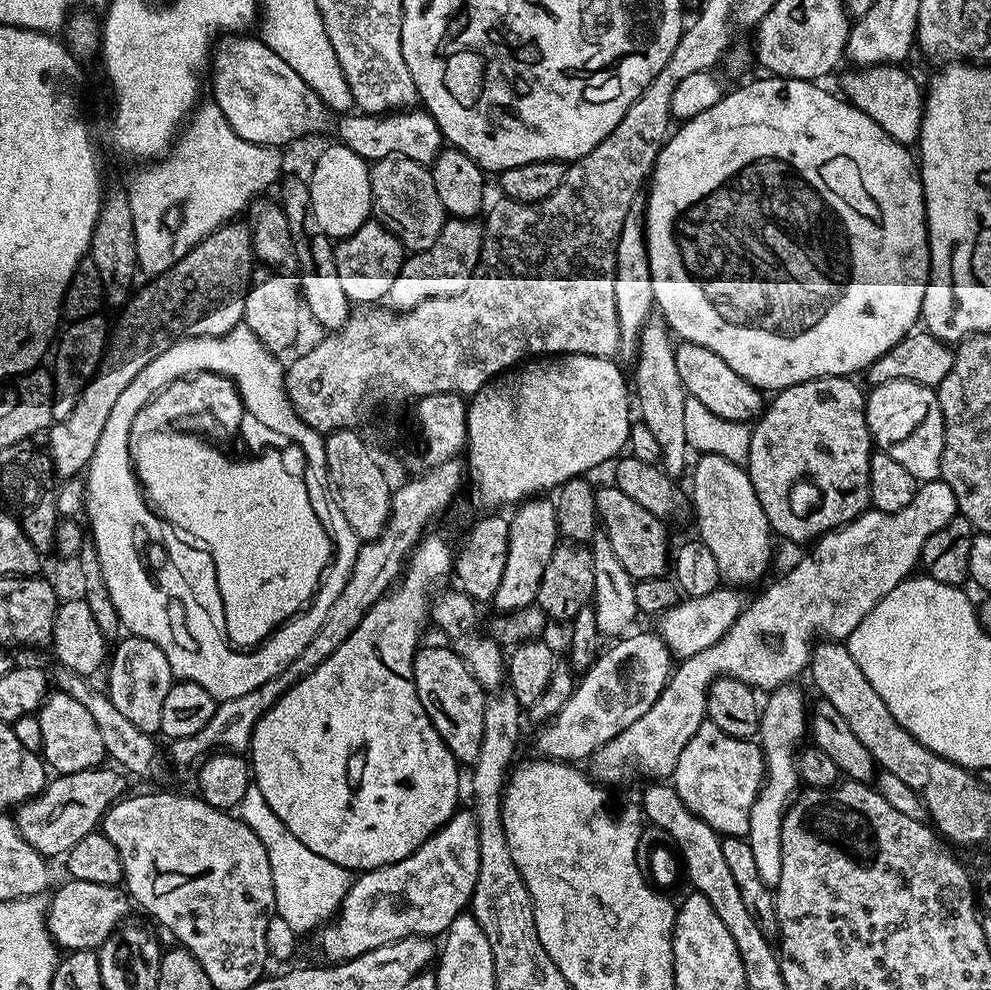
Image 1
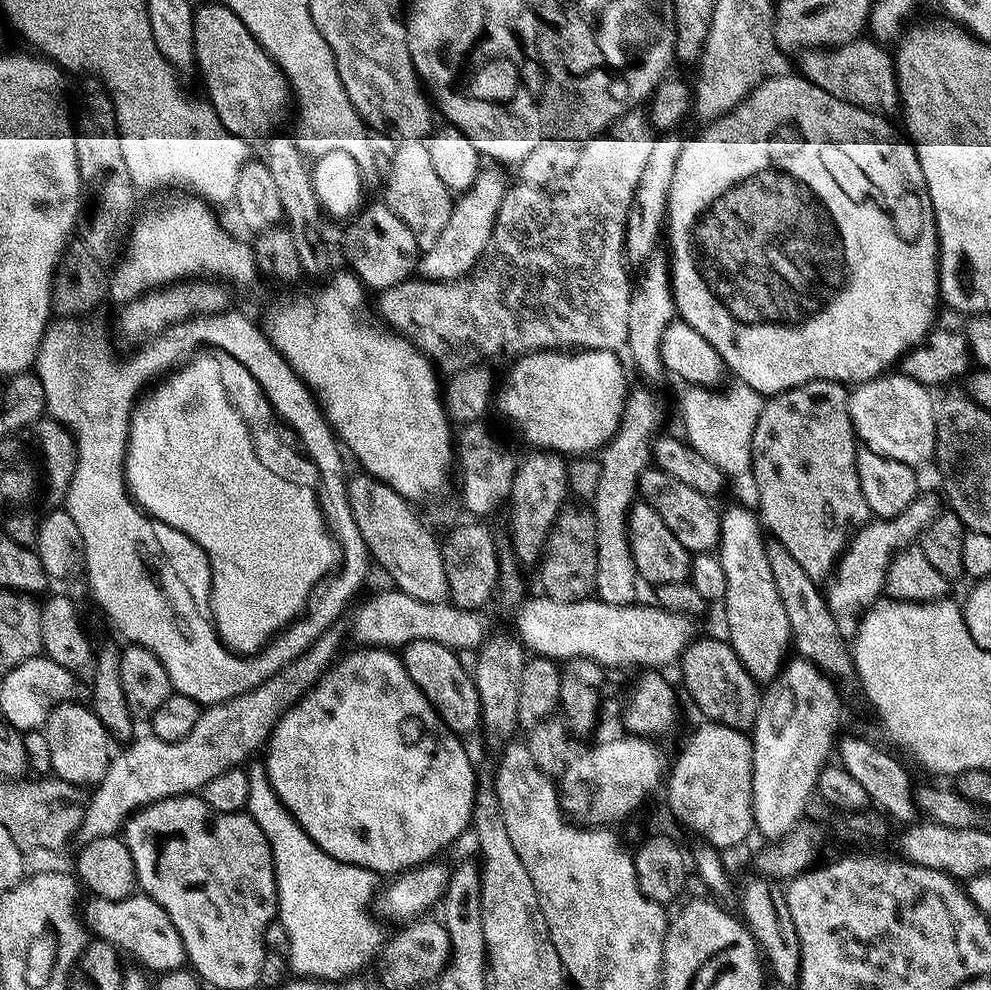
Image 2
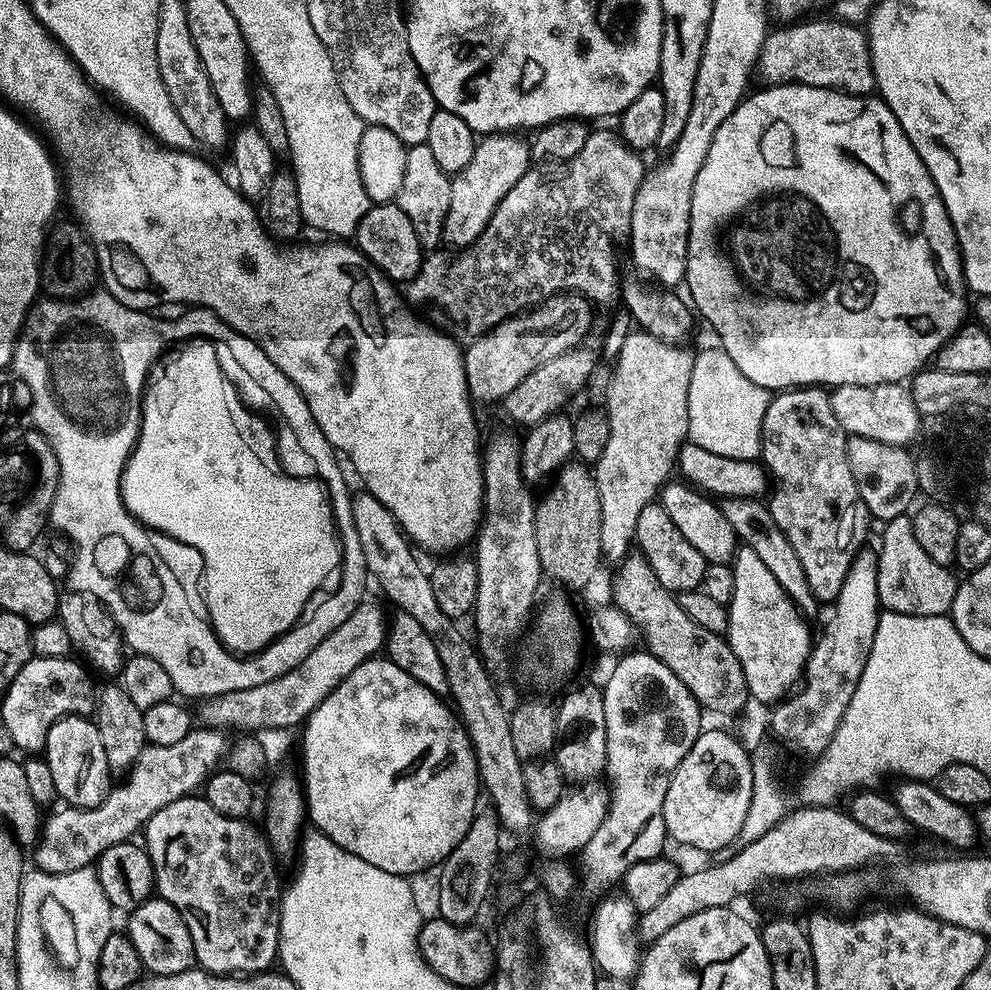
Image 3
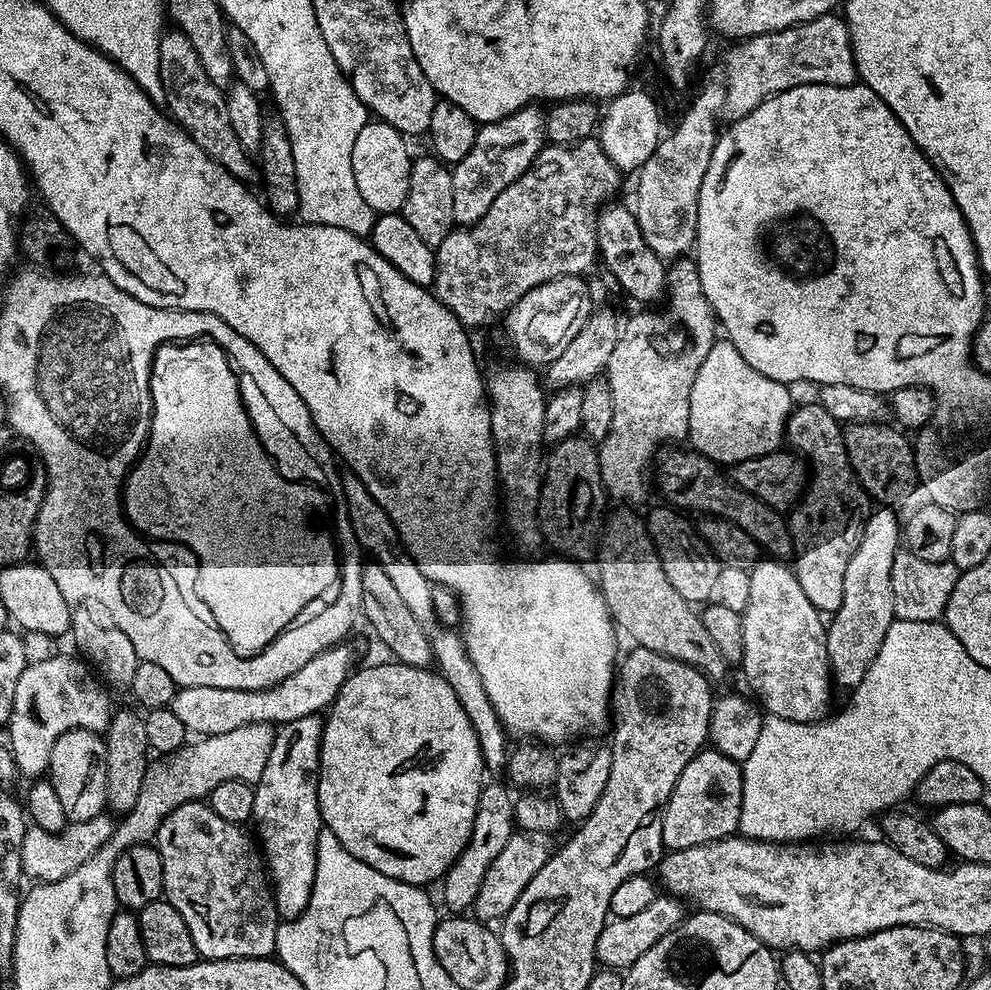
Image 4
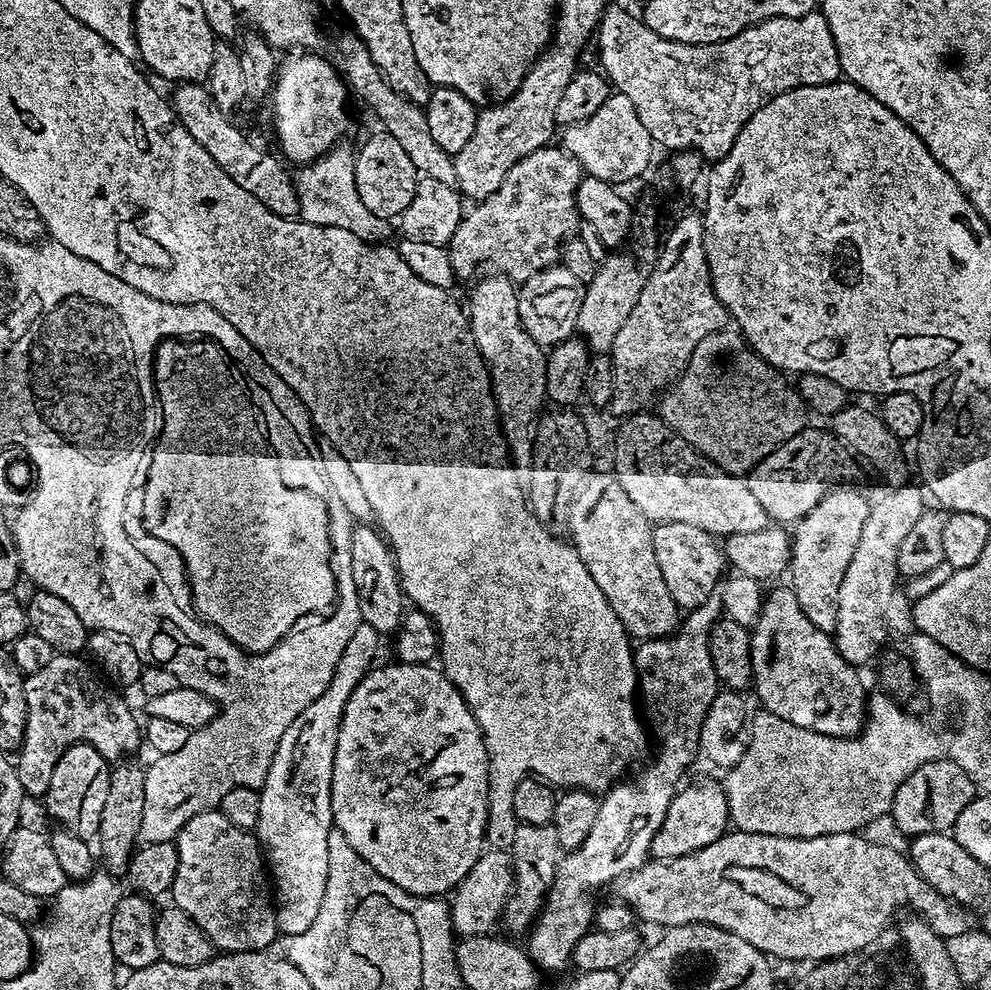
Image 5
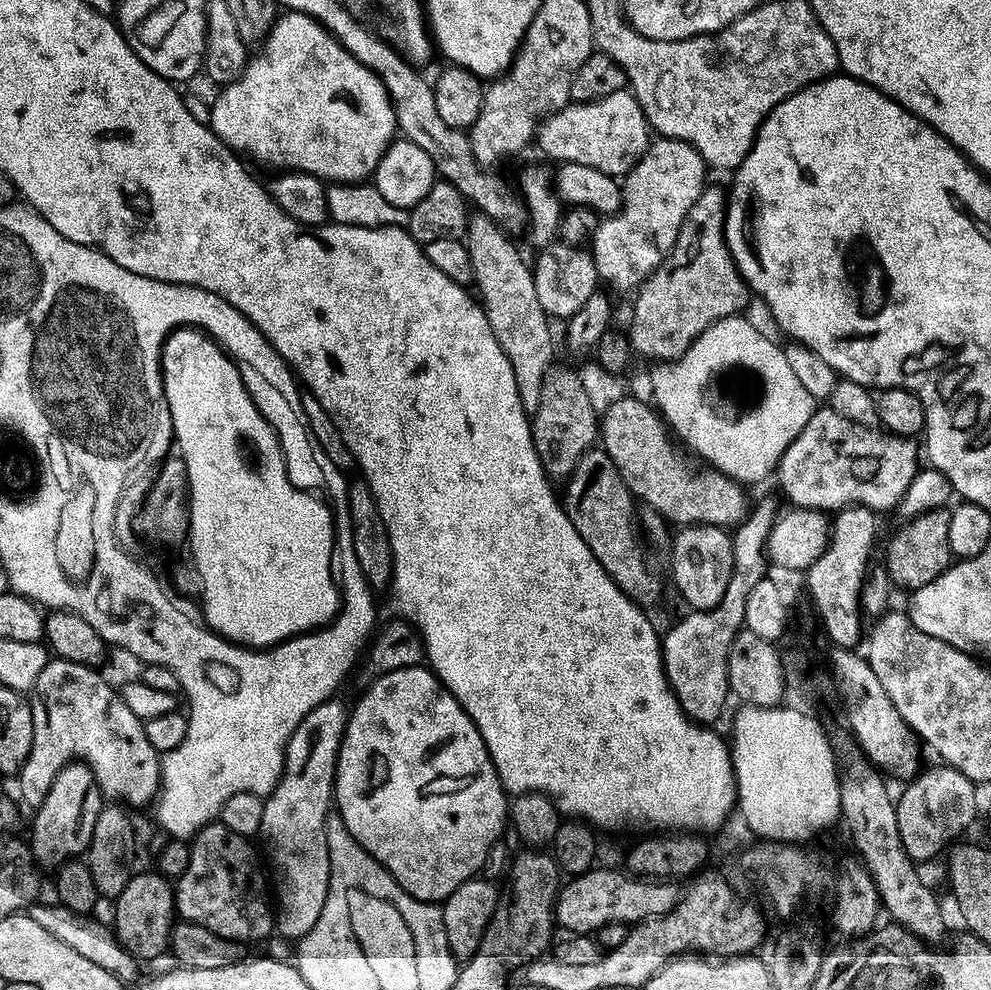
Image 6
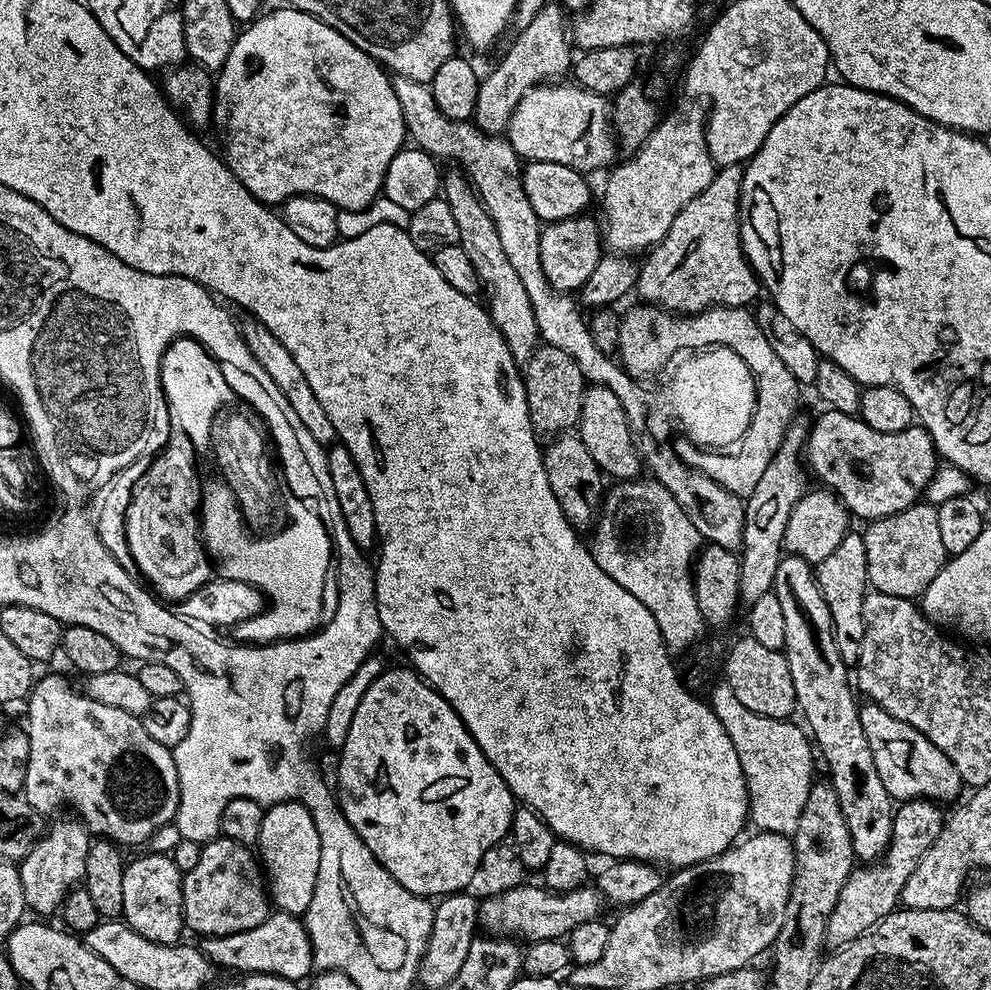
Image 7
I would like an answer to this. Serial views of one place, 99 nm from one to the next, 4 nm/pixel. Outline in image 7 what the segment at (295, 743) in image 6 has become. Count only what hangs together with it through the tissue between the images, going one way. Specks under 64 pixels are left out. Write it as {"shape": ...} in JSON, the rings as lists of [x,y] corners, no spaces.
{"shape":[[[283,800],[281,804],[271,805],[265,811],[258,859],[266,877],[266,891],[271,903],[279,911],[303,917],[310,906],[310,900],[314,898],[320,861],[318,826],[314,826],[314,818],[304,804],[297,800]]]}

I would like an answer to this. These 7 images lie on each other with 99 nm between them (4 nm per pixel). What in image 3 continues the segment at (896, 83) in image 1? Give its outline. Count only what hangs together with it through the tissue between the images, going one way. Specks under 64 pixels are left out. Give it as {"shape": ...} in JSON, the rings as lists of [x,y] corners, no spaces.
{"shape":[[[838,18],[832,20],[810,20],[805,22],[792,22],[787,26],[780,26],[780,29],[769,31],[768,36],[764,39],[764,51],[760,54],[758,61],[759,71],[764,71],[764,76],[769,85],[773,84],[809,84],[810,86],[818,86],[819,88],[835,88],[838,92],[849,92],[851,96],[867,96],[875,89],[876,79],[874,78],[874,70],[872,69],[872,59],[870,58],[870,50],[868,49],[867,35],[857,25],[846,24]]]}

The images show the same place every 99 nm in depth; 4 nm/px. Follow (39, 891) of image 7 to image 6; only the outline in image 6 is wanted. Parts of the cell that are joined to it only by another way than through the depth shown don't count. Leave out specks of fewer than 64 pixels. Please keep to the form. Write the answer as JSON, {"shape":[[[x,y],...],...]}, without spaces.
{"shape":[[[83,762],[67,764],[56,775],[46,798],[35,809],[36,817],[32,820],[32,840],[30,839],[33,857],[41,865],[54,866],[83,857],[90,846],[94,822],[98,822],[101,807],[102,793],[91,768]]]}

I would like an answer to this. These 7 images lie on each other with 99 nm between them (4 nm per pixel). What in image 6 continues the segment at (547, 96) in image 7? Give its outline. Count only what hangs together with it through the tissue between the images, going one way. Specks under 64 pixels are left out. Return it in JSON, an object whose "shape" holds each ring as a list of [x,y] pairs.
{"shape":[[[625,90],[589,104],[569,103],[539,125],[538,144],[555,162],[592,166],[607,176],[623,178],[639,162],[650,143],[648,120],[635,96]]]}

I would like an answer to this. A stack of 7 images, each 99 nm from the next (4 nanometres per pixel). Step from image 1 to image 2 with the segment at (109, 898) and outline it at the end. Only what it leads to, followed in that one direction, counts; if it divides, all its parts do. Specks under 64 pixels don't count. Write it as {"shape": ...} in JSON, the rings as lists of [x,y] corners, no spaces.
{"shape":[[[133,894],[121,900],[107,900],[98,896],[89,901],[86,920],[91,931],[93,928],[99,939],[110,942],[121,953],[129,952],[130,955],[141,960],[138,962],[149,973],[163,974],[185,967],[188,955],[186,946],[182,942],[182,934],[178,934],[178,926],[170,922],[170,914],[166,914],[166,910],[162,910],[162,906],[154,902],[154,898]]]}

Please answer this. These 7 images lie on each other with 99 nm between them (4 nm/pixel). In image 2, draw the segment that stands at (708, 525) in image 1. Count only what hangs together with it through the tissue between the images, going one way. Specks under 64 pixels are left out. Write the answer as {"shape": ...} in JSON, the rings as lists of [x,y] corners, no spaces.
{"shape":[[[736,504],[733,508],[723,509],[720,518],[720,546],[718,555],[722,562],[722,570],[726,570],[726,594],[722,601],[724,616],[728,619],[728,633],[726,639],[738,654],[742,666],[758,682],[773,680],[780,673],[786,663],[792,643],[790,618],[786,618],[786,609],[782,606],[782,598],[778,598],[778,586],[774,586],[774,574],[770,574],[766,536],[762,531],[761,521],[757,513],[742,505]]]}

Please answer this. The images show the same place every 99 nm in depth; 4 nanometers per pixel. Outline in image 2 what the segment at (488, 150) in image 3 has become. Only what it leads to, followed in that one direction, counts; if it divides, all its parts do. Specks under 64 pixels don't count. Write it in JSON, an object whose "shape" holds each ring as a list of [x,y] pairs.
{"shape":[[[496,166],[481,167],[478,178],[474,178],[474,186],[459,193],[450,210],[450,218],[442,230],[442,238],[438,238],[438,242],[434,242],[434,246],[430,246],[430,250],[421,255],[418,272],[423,279],[457,280],[459,276],[466,275],[482,258],[506,191],[504,176],[499,170],[501,171]]]}

